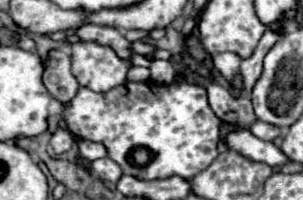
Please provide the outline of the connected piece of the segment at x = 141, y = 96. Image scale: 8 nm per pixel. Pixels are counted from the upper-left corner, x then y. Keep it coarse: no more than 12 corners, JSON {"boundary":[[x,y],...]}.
{"boundary":[[201,85],[87,87],[75,137],[125,175],[191,181],[219,155]]}

